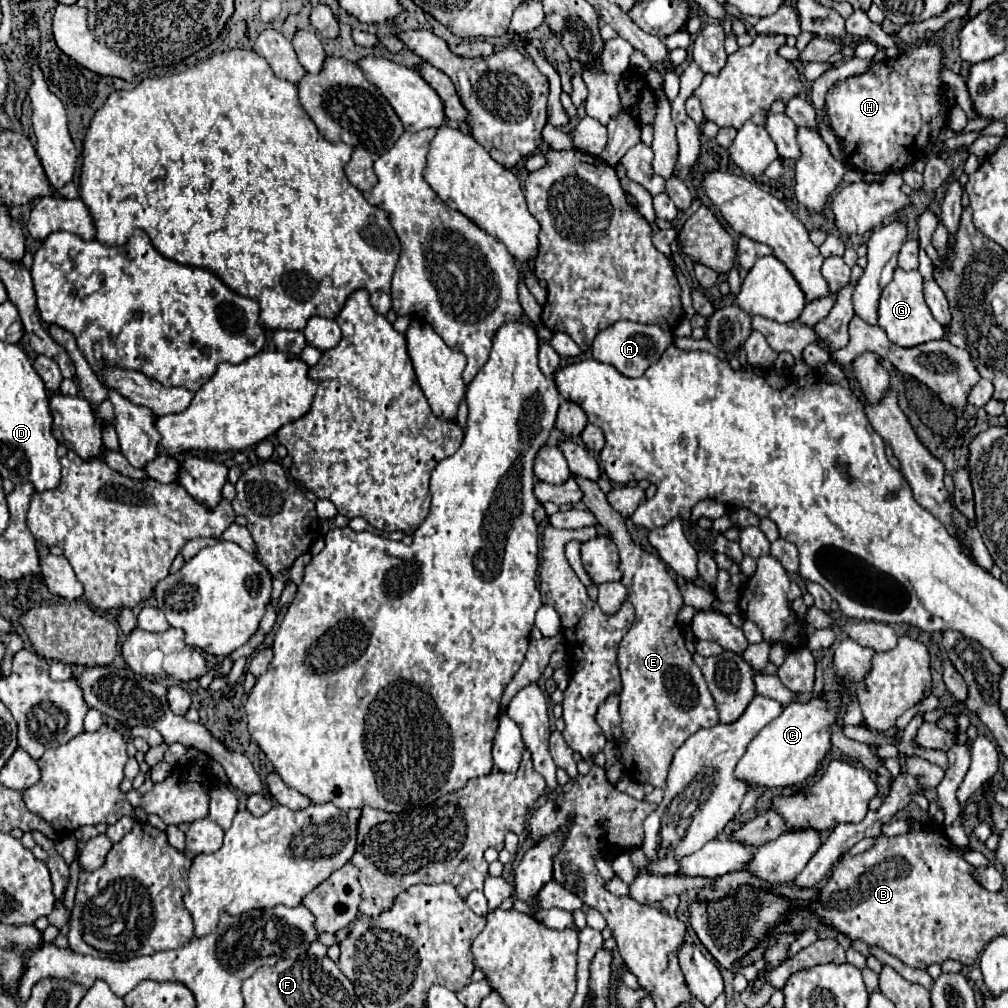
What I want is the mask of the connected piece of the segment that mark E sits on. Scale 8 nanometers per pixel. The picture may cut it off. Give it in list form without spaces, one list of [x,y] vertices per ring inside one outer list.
[[[572,474],[572,478],[578,482],[578,486],[582,490],[582,502],[588,506],[588,510],[592,510],[596,520],[610,530],[612,540],[618,546],[622,574],[624,574],[622,584],[626,586],[628,600],[634,604],[634,610],[636,610],[636,620],[618,646],[618,668],[620,668],[620,676],[622,676],[622,692],[620,692],[622,738],[618,742],[618,748],[622,752],[620,762],[622,762],[624,774],[630,780],[640,782],[640,784],[648,782],[654,788],[666,788],[666,774],[668,774],[674,752],[700,728],[716,726],[718,712],[716,712],[712,694],[706,686],[704,674],[698,668],[698,664],[694,662],[692,654],[686,650],[684,638],[676,626],[676,612],[684,606],[682,594],[678,592],[678,582],[672,578],[666,564],[658,556],[644,552],[638,544],[632,542],[630,534],[626,532],[624,518],[618,512],[614,512],[614,508],[610,508],[610,504],[606,502],[606,494],[598,488],[598,484],[594,480],[586,480],[576,474]]]

